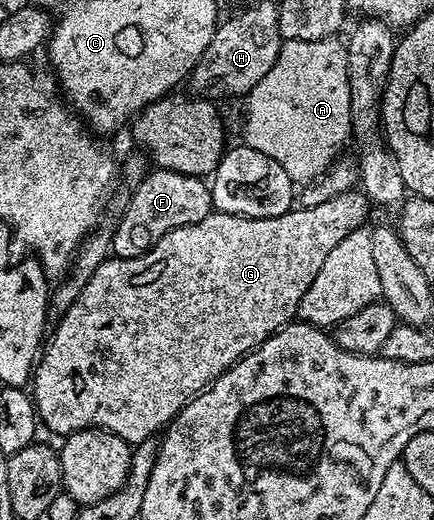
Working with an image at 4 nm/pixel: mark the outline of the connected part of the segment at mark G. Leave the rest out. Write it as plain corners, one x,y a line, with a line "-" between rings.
359,189
346,191
329,201
321,201
321,205
312,207
299,205
277,217
264,219
247,219
243,215
230,215
224,211
212,210
211,214
205,217
205,221
197,221
193,225
181,225
165,233
165,237
158,239
141,257
132,259
109,257
101,265
97,265
93,277
89,277
85,289
81,289
77,301
69,305
64,315
58,316
56,323
59,324
56,325
55,332
53,327
35,364
33,398
40,424
44,428
48,427
53,434
59,435
58,437
66,437
75,431
88,429
111,431
132,445
158,436
194,395
198,395
204,387
208,387
218,375
228,371
237,360
242,359
254,347
262,345
273,332
279,331
296,318
298,306
301,305
301,299
311,285
312,276
324,265
329,253
342,245
347,234
353,233
367,223
365,221
370,211
373,211
373,204

